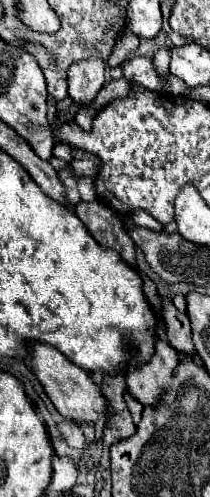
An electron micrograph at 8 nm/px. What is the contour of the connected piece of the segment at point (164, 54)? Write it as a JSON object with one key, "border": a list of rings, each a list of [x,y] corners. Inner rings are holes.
{"border":[[[162,48],[157,51],[152,61],[155,65],[155,70],[161,77],[166,77],[169,74],[169,63],[171,59],[171,50]]]}

